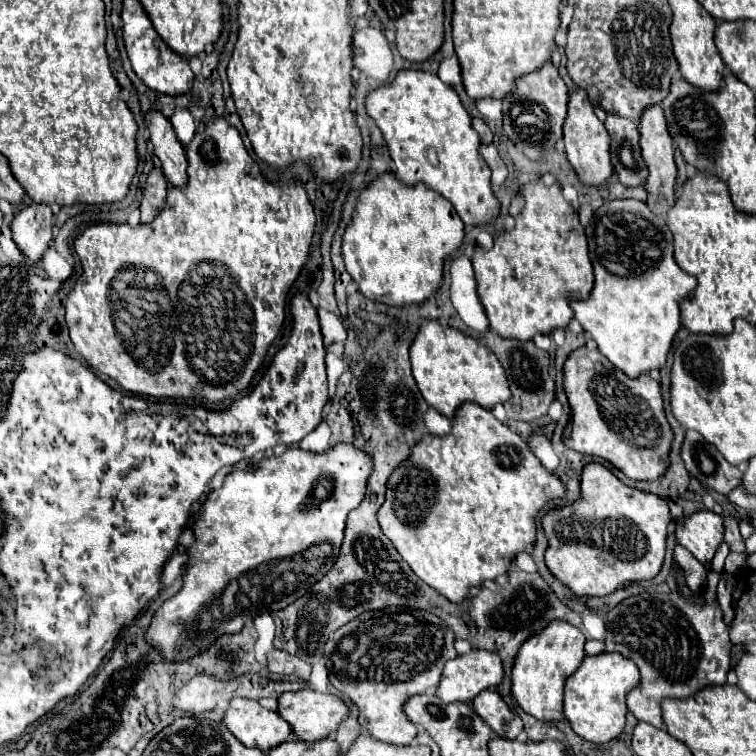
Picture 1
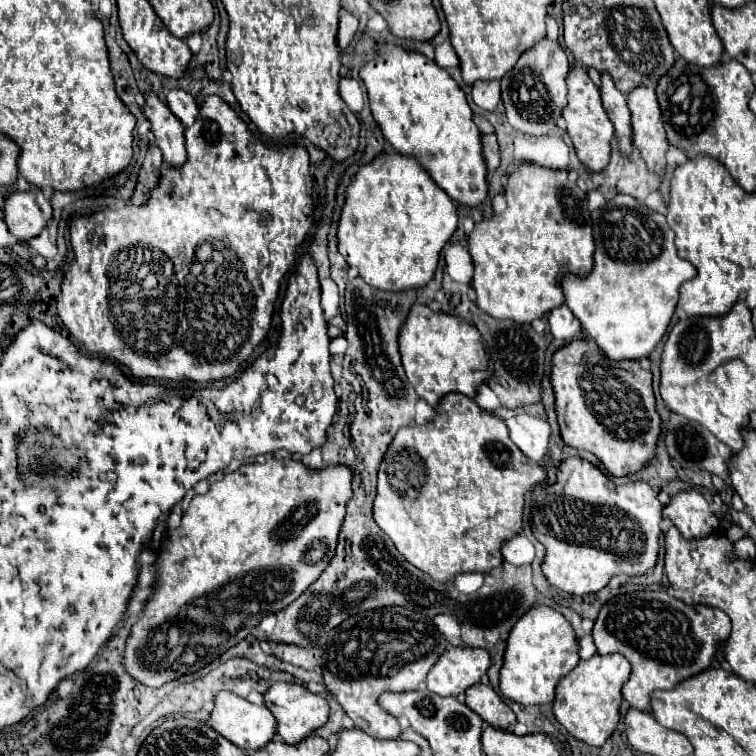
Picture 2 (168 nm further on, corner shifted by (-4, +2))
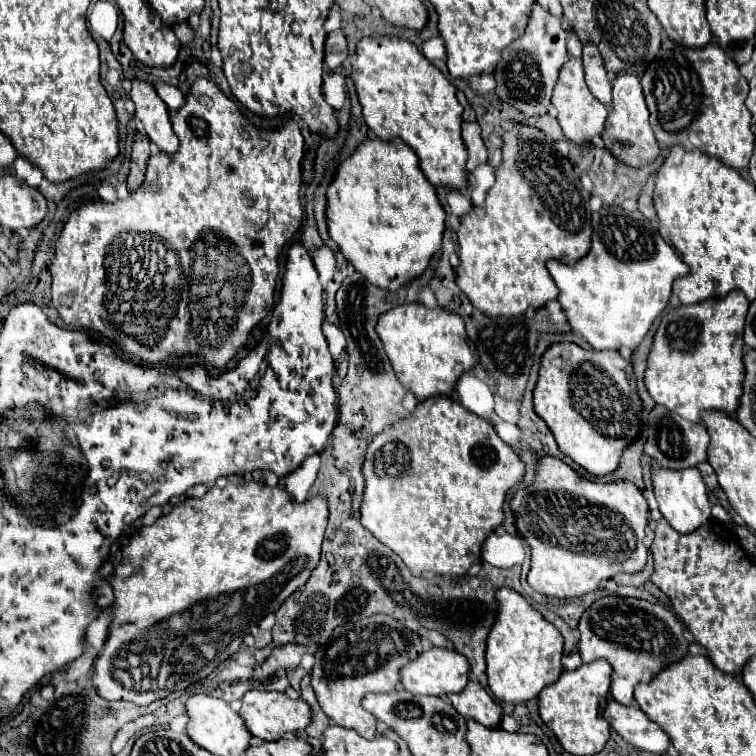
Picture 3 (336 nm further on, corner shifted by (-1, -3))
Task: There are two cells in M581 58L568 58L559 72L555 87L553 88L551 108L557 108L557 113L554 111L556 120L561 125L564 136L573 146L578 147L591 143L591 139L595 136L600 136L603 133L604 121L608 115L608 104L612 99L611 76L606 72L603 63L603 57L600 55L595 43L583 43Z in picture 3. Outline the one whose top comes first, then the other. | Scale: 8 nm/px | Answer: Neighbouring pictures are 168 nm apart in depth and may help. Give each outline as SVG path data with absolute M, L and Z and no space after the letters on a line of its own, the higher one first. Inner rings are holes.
M587 42L582 45L584 81L597 100L603 104L610 104L612 99L611 76L606 72L603 57L595 43Z
M568 58L559 72L555 87L553 88L551 108L554 111L556 120L561 125L564 136L573 146L578 147L591 143L591 139L603 133L604 121L608 115L608 104L603 104L593 96L591 90L584 81L584 70L582 58Z

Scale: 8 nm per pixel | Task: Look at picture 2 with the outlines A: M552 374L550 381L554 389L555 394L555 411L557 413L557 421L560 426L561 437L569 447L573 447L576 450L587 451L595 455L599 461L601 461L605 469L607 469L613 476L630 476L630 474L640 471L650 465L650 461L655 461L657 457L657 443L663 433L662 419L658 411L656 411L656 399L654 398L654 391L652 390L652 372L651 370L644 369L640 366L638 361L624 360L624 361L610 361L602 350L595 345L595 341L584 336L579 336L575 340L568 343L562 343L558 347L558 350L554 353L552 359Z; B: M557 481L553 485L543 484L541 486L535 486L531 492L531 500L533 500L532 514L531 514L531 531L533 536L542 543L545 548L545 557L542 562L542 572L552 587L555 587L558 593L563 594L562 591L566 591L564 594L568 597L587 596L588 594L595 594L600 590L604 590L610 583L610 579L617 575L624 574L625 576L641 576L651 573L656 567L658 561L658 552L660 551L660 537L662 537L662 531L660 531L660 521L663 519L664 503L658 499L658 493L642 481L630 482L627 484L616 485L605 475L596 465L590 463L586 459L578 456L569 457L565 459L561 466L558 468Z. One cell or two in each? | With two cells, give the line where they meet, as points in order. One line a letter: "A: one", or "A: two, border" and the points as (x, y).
A: one
B: one

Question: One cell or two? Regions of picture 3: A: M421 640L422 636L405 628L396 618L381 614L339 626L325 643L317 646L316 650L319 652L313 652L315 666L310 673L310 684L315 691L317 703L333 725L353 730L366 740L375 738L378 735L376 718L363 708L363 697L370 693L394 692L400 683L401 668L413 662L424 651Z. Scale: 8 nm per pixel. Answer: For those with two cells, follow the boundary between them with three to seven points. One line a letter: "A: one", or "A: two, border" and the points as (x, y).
A: one

